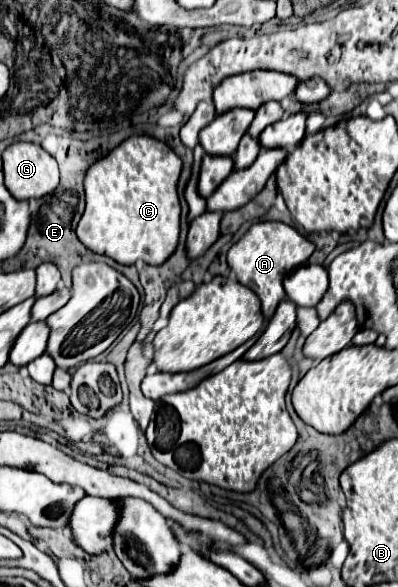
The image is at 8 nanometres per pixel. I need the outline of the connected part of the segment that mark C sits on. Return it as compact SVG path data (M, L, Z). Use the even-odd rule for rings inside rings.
M130 136L110 154L96 160L88 168L84 180L86 210L76 228L80 242L92 252L110 256L120 264L134 264L136 260L144 260L154 266L162 264L174 252L180 234L180 200L176 192L180 170L182 160L174 154L174 150L152 136Z

